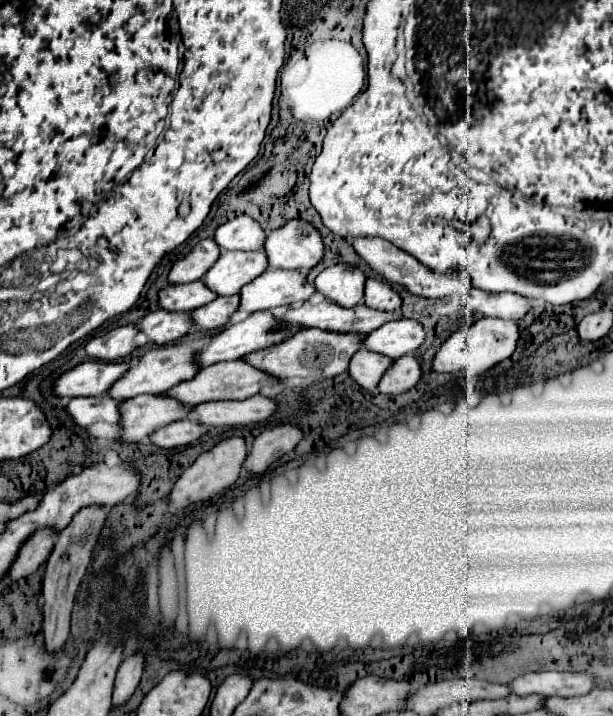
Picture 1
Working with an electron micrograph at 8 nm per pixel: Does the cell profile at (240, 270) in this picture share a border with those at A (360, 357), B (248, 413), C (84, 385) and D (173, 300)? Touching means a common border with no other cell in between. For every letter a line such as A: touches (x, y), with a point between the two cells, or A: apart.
A: apart
B: apart
C: apart
D: touches (208, 287)

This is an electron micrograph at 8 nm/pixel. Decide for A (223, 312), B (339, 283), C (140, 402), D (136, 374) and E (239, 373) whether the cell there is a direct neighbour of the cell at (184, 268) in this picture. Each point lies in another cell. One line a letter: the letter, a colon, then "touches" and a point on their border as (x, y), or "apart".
A: apart
B: apart
C: apart
D: apart
E: apart

